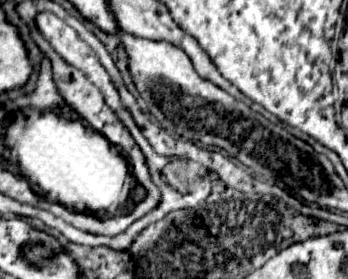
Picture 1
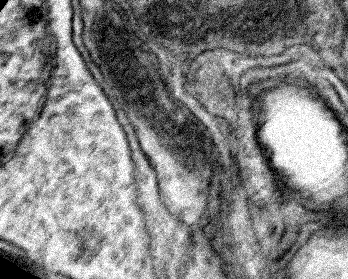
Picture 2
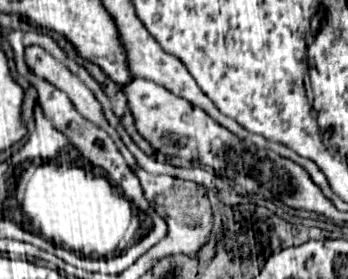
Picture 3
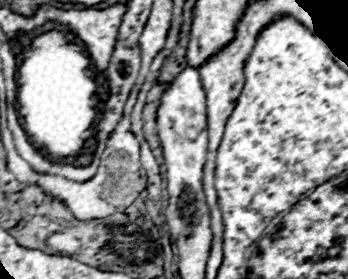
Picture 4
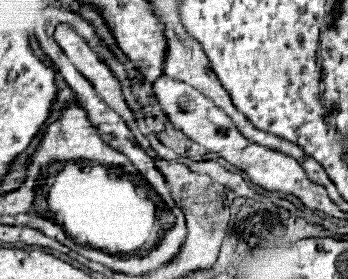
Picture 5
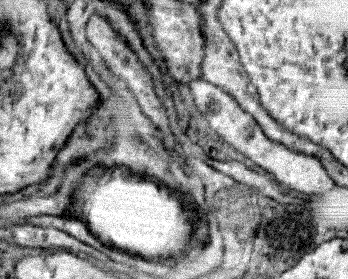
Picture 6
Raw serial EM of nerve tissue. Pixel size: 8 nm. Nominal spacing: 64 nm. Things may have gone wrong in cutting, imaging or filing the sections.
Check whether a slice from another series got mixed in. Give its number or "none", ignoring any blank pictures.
none

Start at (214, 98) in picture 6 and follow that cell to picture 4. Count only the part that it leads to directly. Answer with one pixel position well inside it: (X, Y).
(181, 125)

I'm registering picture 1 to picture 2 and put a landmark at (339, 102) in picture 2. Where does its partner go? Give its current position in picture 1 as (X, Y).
(72, 223)

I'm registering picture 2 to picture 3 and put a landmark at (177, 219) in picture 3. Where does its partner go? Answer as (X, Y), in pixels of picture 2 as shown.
(220, 67)

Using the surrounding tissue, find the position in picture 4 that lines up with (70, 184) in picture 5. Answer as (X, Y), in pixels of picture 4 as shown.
(59, 68)

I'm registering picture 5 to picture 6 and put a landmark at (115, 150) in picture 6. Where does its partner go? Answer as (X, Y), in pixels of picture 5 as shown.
(90, 150)

